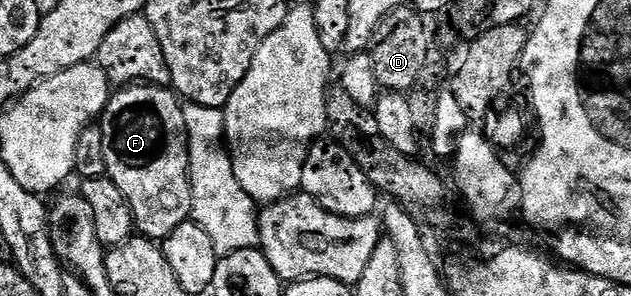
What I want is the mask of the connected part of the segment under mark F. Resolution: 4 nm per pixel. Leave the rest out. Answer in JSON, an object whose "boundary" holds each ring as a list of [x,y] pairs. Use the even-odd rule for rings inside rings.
{"boundary":[[[124,85],[119,88],[120,91],[109,98],[108,103],[104,106],[104,114],[99,116],[98,126],[102,129],[102,150],[106,152],[106,169],[108,170],[107,178],[122,189],[122,197],[130,205],[132,215],[136,219],[136,231],[145,239],[153,241],[163,241],[178,229],[178,225],[189,222],[192,217],[192,182],[188,172],[188,134],[186,133],[186,117],[184,116],[184,103],[178,98],[175,91],[164,85]]]}

